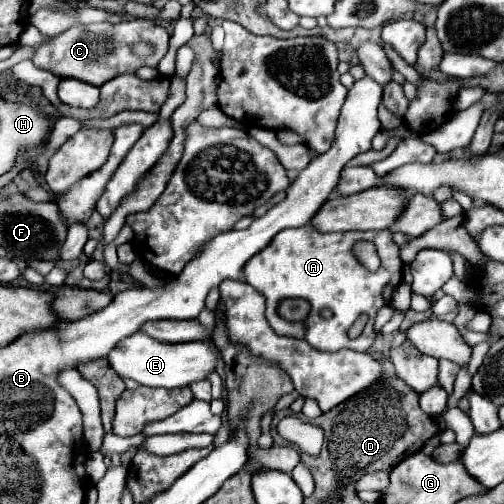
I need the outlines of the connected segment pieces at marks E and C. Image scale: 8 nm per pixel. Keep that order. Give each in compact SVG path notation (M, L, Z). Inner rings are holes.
M137 332L125 340L121 340L109 352L109 364L121 378L131 378L143 386L153 388L183 388L197 380L205 380L217 366L219 350L213 342L181 342L167 344L159 342L145 332Z
M137 18L129 22L119 22L119 24L101 22L101 24L89 24L89 26L73 26L51 40L43 38L35 26L27 26L27 30L19 38L19 44L37 46L37 52L33 56L33 64L37 68L49 70L59 78L77 78L93 86L103 86L105 82L109 82L119 74L135 74L135 70L141 66L157 68L157 64L169 50L169 34L161 24L153 20ZM143 40L155 44L155 54L149 58L137 58L131 52L131 44L143 42Z

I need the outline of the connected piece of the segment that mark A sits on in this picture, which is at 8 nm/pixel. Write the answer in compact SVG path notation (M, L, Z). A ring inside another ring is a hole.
M311 224L309 226L301 226L301 228L287 228L287 230L281 230L269 246L265 246L257 256L253 256L247 264L245 264L245 280L265 296L267 300L267 322L269 326L281 334L281 336L291 336L291 338L303 338L307 340L311 346L315 346L317 350L339 350L339 348L351 348L351 350L357 350L357 352L367 352L373 342L375 342L375 330L373 330L373 320L375 320L375 314L381 306L387 306L391 302L391 294L393 290L401 284L401 278L403 278L403 262L399 258L399 246L393 242L391 238L391 232L389 230L379 230L379 232L333 232L333 234L323 234L323 232L317 232ZM357 240L373 240L373 244L377 246L377 252L379 252L379 258L381 258L381 268L377 272L369 272L367 268L363 268L351 248ZM283 298L305 298L309 300L311 304L311 312L309 316L303 320L303 322L297 322L293 326L293 322L287 322L283 320L279 314L277 314L277 306ZM323 308L329 308L333 312L333 316L329 320L321 318L319 312ZM359 314L367 314L369 316L369 322L363 330L363 334L357 338L357 340L349 340L347 338L347 330L351 328L351 324L357 320Z

